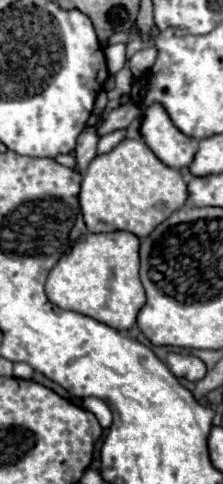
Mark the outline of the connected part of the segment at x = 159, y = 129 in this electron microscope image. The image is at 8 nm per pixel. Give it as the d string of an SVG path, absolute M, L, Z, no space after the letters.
M152 104L144 108L140 134L148 148L170 168L186 168L192 164L194 154L198 150L198 140L180 134L172 120L168 118L164 106Z

